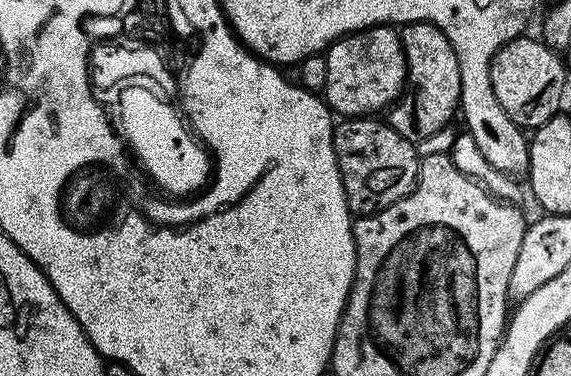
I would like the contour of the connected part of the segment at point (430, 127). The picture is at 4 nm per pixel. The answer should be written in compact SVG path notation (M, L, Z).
M409 22L402 27L401 37L403 39L403 51L407 61L407 86L399 96L399 101L390 107L385 121L388 126L392 126L402 138L409 140L412 144L420 144L426 138L431 138L434 134L439 134L451 122L451 117L456 117L459 109L459 97L461 96L461 68L457 60L457 52L453 44L431 22Z

